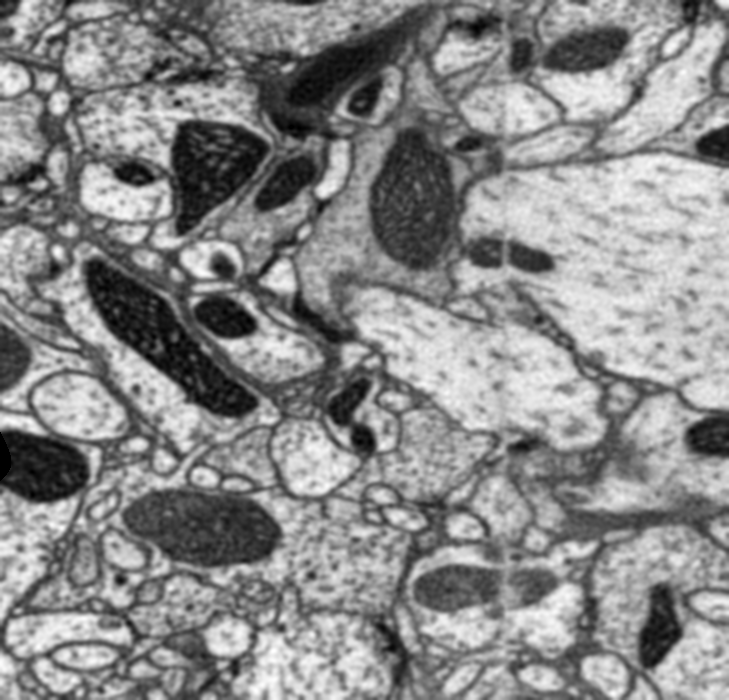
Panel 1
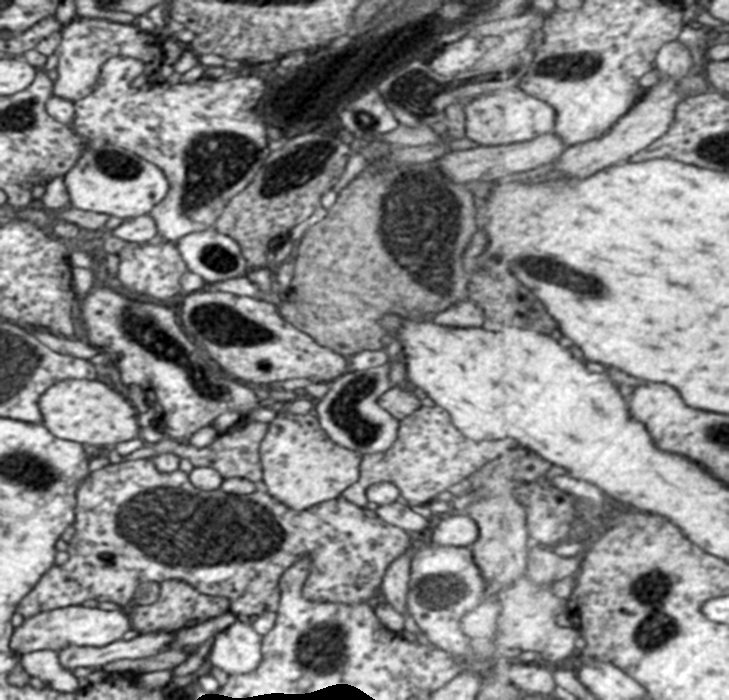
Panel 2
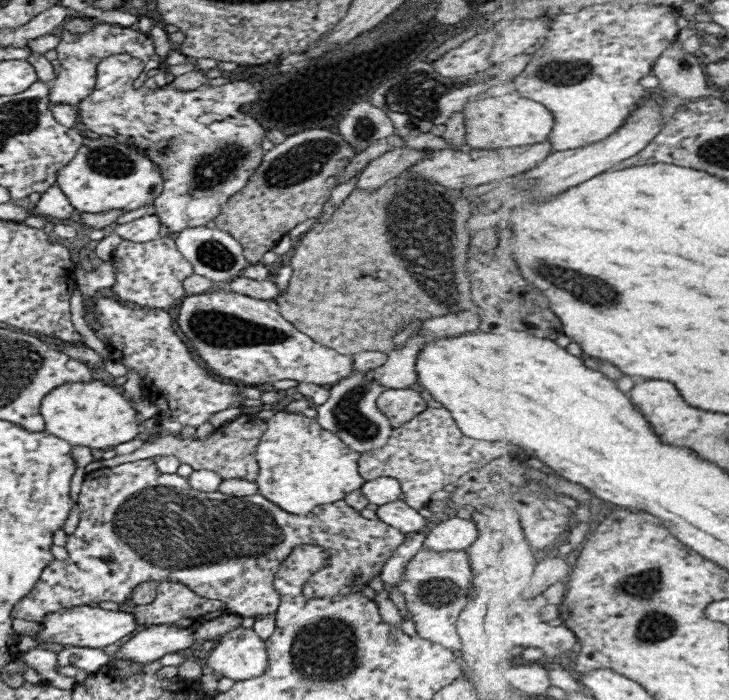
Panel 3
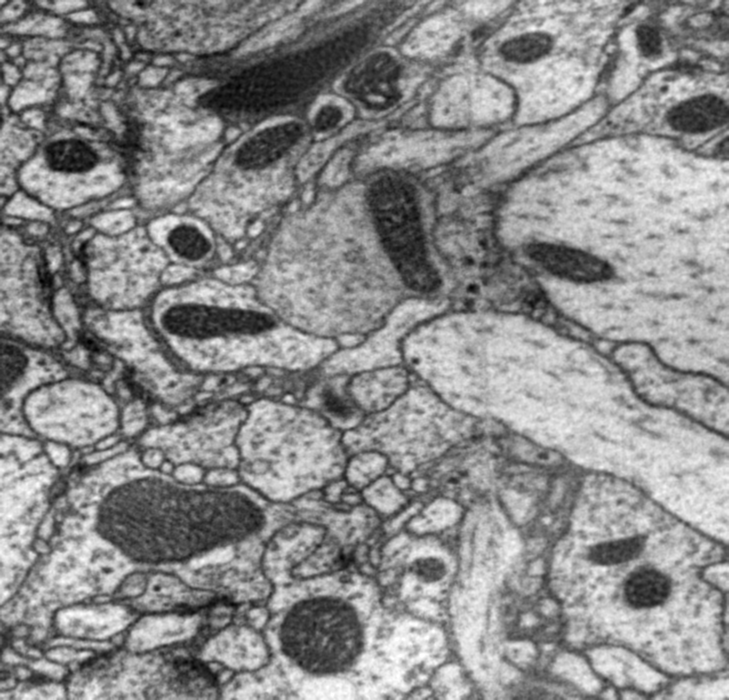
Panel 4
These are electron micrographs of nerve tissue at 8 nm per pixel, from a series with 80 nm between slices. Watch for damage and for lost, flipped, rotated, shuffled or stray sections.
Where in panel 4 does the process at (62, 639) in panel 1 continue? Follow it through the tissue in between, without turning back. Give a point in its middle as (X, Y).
(93, 622)

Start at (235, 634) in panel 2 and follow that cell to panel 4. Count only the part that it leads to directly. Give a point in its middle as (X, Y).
(240, 648)

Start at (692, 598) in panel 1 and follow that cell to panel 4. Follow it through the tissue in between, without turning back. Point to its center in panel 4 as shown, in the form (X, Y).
(728, 576)

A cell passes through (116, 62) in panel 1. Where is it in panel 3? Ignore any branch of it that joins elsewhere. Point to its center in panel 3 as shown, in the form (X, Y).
(78, 54)

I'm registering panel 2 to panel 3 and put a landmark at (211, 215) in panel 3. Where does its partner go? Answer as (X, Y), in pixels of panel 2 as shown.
(211, 215)

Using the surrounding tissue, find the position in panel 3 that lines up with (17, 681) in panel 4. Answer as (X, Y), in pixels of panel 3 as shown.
(22, 682)

